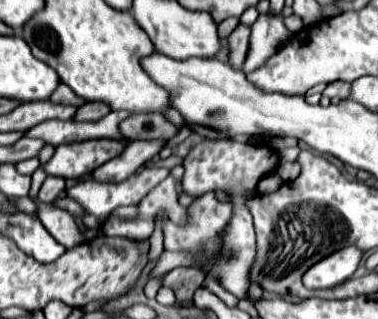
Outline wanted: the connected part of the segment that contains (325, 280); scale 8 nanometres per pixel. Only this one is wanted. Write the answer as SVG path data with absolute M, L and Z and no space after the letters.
M356 247L340 249L338 253L330 253L330 257L324 257L322 261L314 263L306 277L302 277L302 283L306 289L328 289L342 281L346 281L358 267L362 251Z

